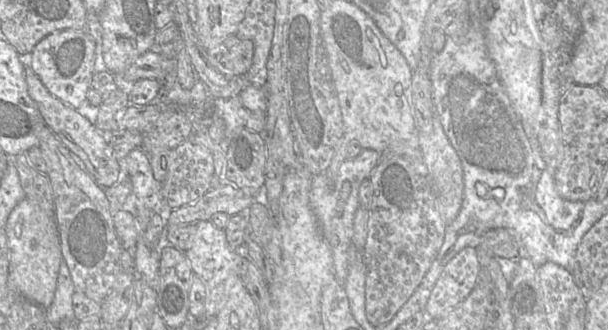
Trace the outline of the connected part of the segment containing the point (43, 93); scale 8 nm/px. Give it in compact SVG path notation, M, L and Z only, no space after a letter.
M25 62L25 78L29 96L36 103L45 124L59 140L86 165L89 174L102 188L112 187L118 180L120 166L111 147L105 140L105 132L91 124L83 115L52 95L34 71Z

